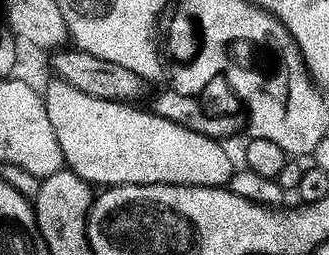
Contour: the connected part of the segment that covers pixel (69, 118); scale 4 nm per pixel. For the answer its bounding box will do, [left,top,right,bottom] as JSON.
[45,80,237,189]

